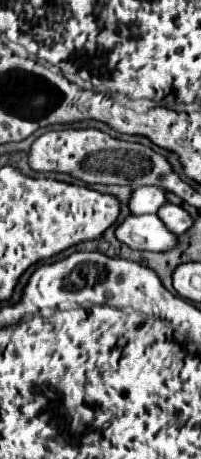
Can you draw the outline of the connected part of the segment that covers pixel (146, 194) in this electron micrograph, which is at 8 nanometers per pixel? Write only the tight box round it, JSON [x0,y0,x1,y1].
[128,187,166,215]

